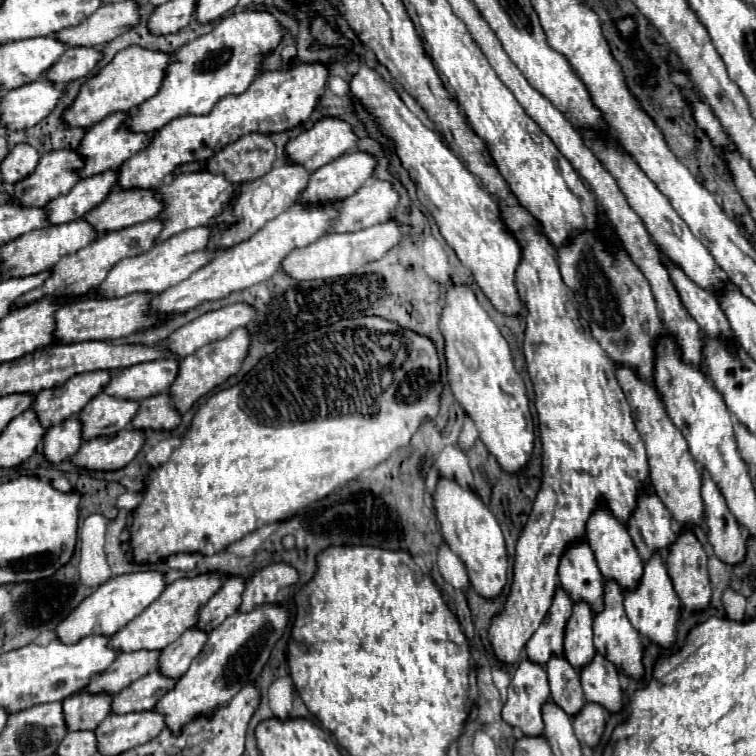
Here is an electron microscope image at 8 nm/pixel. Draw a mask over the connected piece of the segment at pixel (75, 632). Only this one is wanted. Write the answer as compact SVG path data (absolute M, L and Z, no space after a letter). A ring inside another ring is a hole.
M138 571L112 577L82 601L82 607L78 607L62 627L58 627L56 635L58 639L70 639L70 643L74 643L74 639L82 639L82 635L114 635L150 607L162 595L164 587L166 581L162 571Z

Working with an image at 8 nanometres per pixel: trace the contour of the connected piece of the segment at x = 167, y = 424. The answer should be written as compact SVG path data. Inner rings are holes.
M162 393L140 401L140 409L138 415L132 419L132 427L144 431L172 431L180 425L180 421L182 417L174 407L172 397L168 393Z

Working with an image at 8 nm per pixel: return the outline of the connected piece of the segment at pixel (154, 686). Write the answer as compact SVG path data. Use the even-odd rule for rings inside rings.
M154 671L150 675L144 675L142 679L134 681L126 689L114 695L114 713L126 713L126 711L148 711L154 707L162 695L172 691L176 687L178 679L166 677L160 671Z

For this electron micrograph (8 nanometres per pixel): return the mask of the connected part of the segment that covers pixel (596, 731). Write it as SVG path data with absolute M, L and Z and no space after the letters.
M594 703L584 705L584 709L572 721L578 741L590 749L596 749L596 745L600 743L604 733L604 723L606 723L604 709Z

